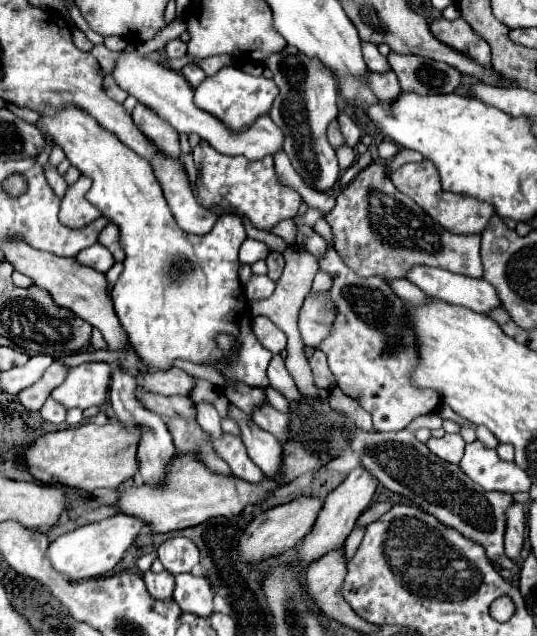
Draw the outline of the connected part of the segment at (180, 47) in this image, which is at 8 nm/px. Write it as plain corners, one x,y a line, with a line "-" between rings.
173,39
173,41
169,41
167,45
165,45
165,55
167,55
167,59
179,59
179,57
183,57
187,53
187,45
183,43
183,41
179,41
179,39

